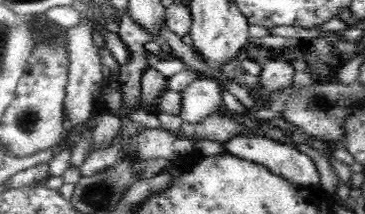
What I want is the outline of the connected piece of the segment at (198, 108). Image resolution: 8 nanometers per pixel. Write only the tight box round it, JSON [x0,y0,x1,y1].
[179,76,227,124]

